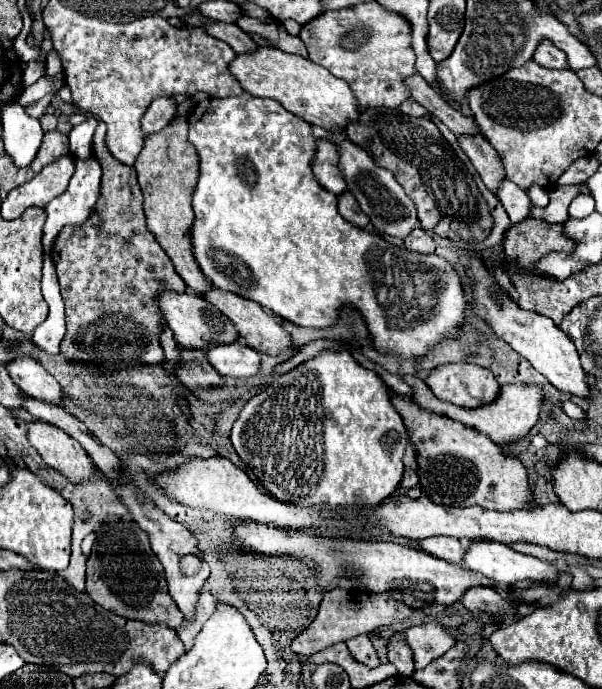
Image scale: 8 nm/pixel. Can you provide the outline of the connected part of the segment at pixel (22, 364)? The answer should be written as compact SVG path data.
M22 357L6 365L12 381L30 397L46 401L50 405L62 405L64 391L60 383L34 359Z

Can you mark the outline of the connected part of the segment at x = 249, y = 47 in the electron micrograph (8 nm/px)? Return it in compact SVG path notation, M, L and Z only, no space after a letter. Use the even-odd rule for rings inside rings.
M210 23L204 27L212 37L226 41L236 55L258 51L258 45L236 23Z

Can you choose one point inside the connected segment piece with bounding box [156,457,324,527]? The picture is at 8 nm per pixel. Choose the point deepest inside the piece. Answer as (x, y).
(217, 484)

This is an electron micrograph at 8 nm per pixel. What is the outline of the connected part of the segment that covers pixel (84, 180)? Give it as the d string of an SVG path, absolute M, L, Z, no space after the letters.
M90 157L86 161L76 159L76 171L72 175L70 187L60 197L50 201L48 207L46 207L48 219L44 223L42 236L44 253L50 254L52 252L54 239L56 239L56 235L60 233L60 229L64 225L82 225L82 223L86 223L86 217L90 215L90 211L92 211L92 207L96 203L96 197L100 195L100 177L102 177L102 169L100 169L98 161L94 161L94 157Z

